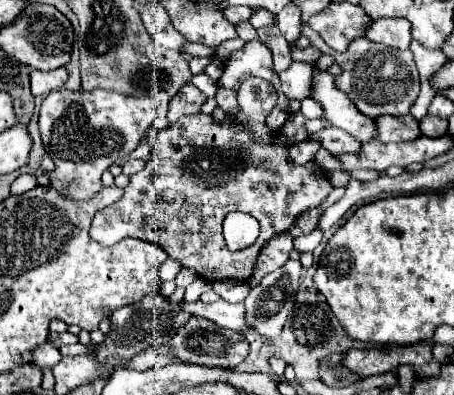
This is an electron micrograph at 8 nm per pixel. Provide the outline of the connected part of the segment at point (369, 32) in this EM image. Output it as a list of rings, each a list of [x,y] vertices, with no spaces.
[[[376,19],[366,29],[366,37],[370,41],[378,41],[392,49],[408,49],[410,47],[410,21],[404,19]]]

